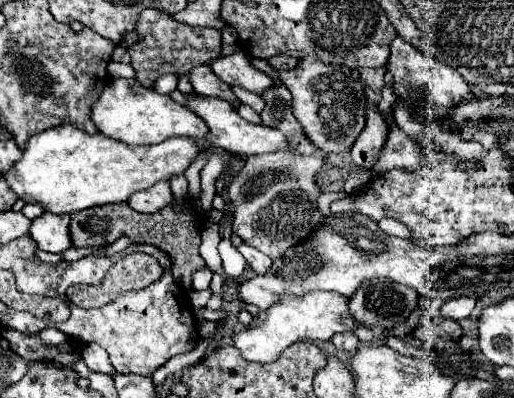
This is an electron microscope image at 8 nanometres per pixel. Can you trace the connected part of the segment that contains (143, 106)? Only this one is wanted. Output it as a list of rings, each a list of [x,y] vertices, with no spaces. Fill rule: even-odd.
[[[118,78],[112,80],[100,94],[98,102],[94,102],[92,106],[92,120],[96,124],[96,128],[104,134],[110,136],[114,140],[126,142],[126,144],[158,144],[166,138],[172,136],[188,136],[196,142],[198,146],[198,154],[194,158],[194,162],[188,166],[188,170],[184,172],[188,184],[190,184],[190,196],[196,198],[200,194],[200,170],[206,166],[208,162],[208,128],[206,122],[196,116],[192,110],[188,110],[186,106],[176,104],[170,96],[160,96],[154,94],[154,90],[144,88],[138,80],[126,80],[126,78]]]

